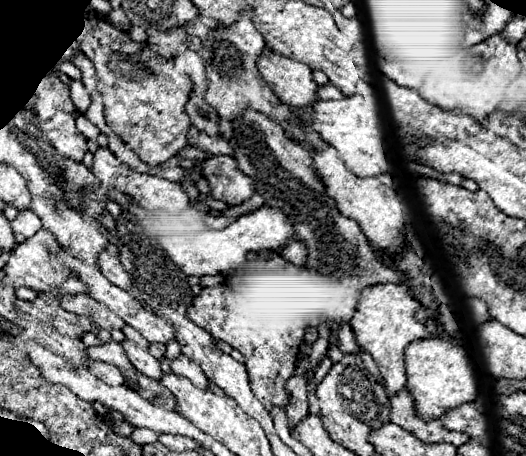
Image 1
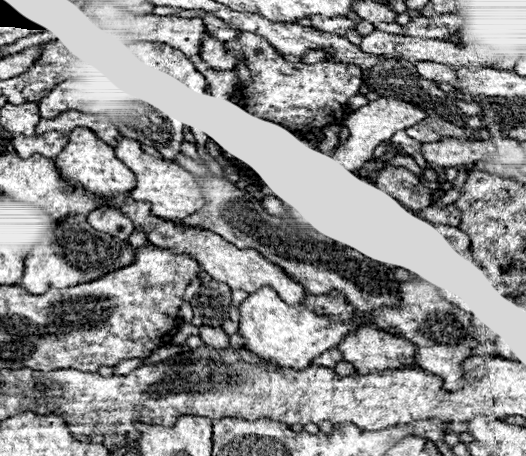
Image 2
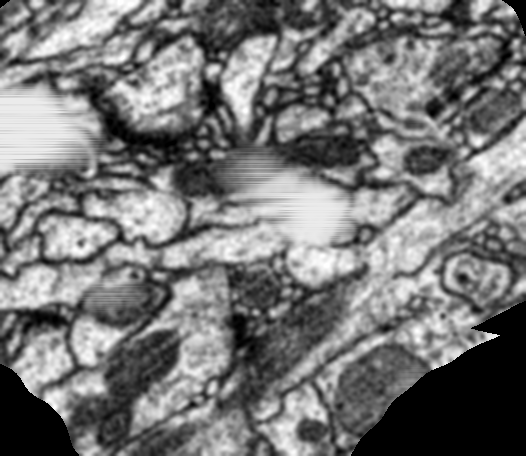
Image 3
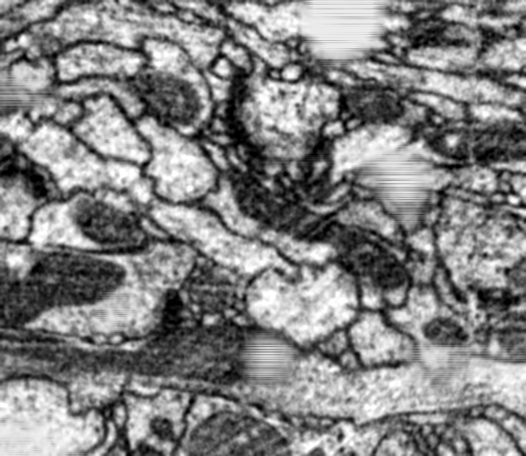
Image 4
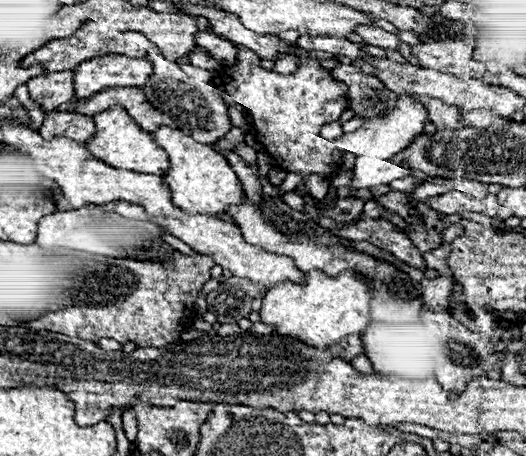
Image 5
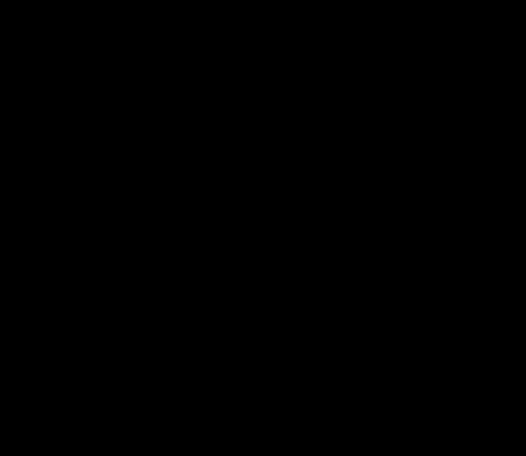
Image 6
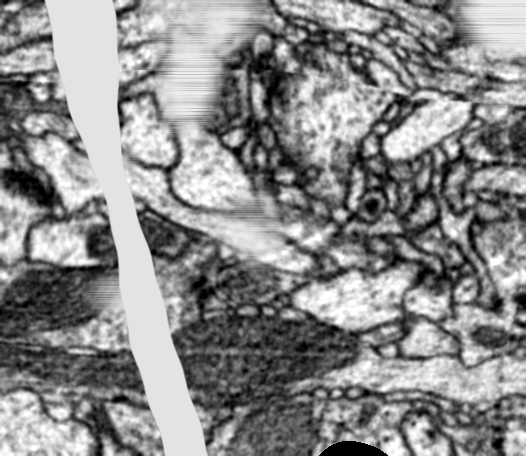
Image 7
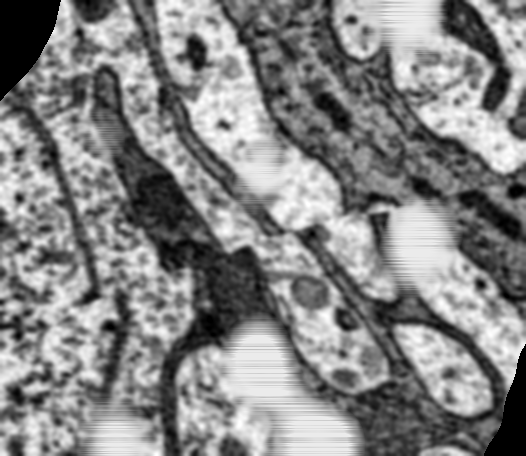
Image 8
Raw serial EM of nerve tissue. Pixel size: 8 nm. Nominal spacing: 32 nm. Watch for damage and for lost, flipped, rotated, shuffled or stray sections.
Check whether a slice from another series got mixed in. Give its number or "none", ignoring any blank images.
8

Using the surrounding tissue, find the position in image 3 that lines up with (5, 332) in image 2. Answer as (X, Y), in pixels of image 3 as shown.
(92, 419)

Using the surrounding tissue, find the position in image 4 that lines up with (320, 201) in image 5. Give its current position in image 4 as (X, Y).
(304, 186)

